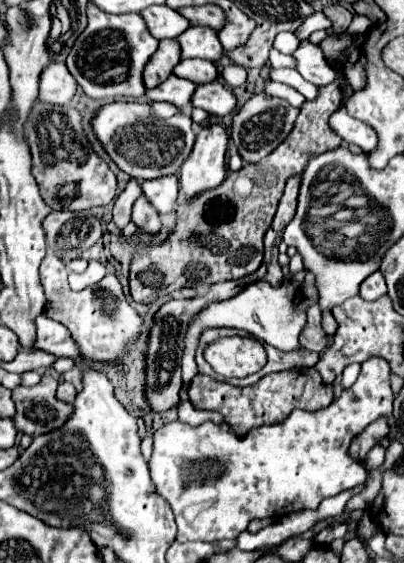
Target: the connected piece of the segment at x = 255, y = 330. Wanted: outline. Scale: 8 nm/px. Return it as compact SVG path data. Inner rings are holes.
M286 275L284 281L278 287L272 287L268 281L256 281L248 287L244 287L236 297L230 297L226 301L216 301L206 305L200 313L194 315L194 321L190 321L186 337L184 337L184 355L182 355L182 379L188 385L192 377L196 375L196 347L198 339L206 329L214 327L232 327L232 329L244 329L250 335L258 337L260 341L266 341L274 345L280 351L294 351L300 349L298 337L306 325L306 309L298 309L298 303L302 301L300 287L296 285L296 275Z

